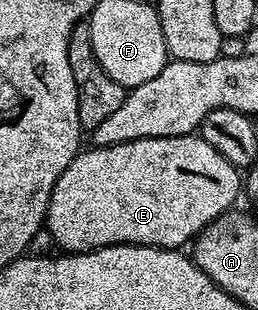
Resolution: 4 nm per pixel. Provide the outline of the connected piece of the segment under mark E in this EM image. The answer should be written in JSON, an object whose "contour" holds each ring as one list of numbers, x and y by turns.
{"contour":[[198,135,143,137,126,143,88,147,77,153,66,171,58,175,58,183,54,183,44,224,46,233,60,248,57,250,68,255,89,253,111,245,180,249,199,237,213,217,229,212,235,206,232,204,239,193,242,193,241,170,231,165,223,155,218,155,206,139]]}

